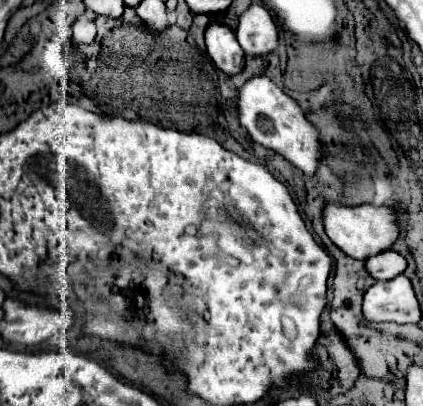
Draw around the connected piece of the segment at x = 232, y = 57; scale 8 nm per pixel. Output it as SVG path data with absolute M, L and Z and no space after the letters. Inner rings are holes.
M213 21L205 29L205 45L213 63L227 75L237 75L243 71L245 53L235 39L229 25Z

